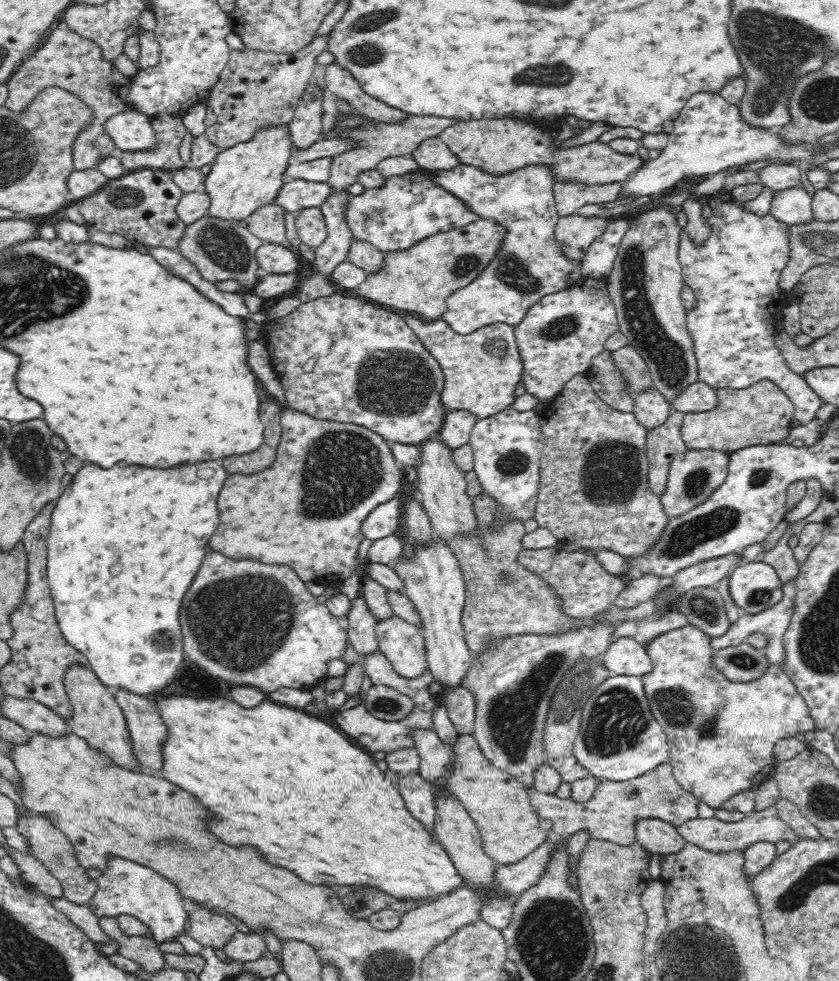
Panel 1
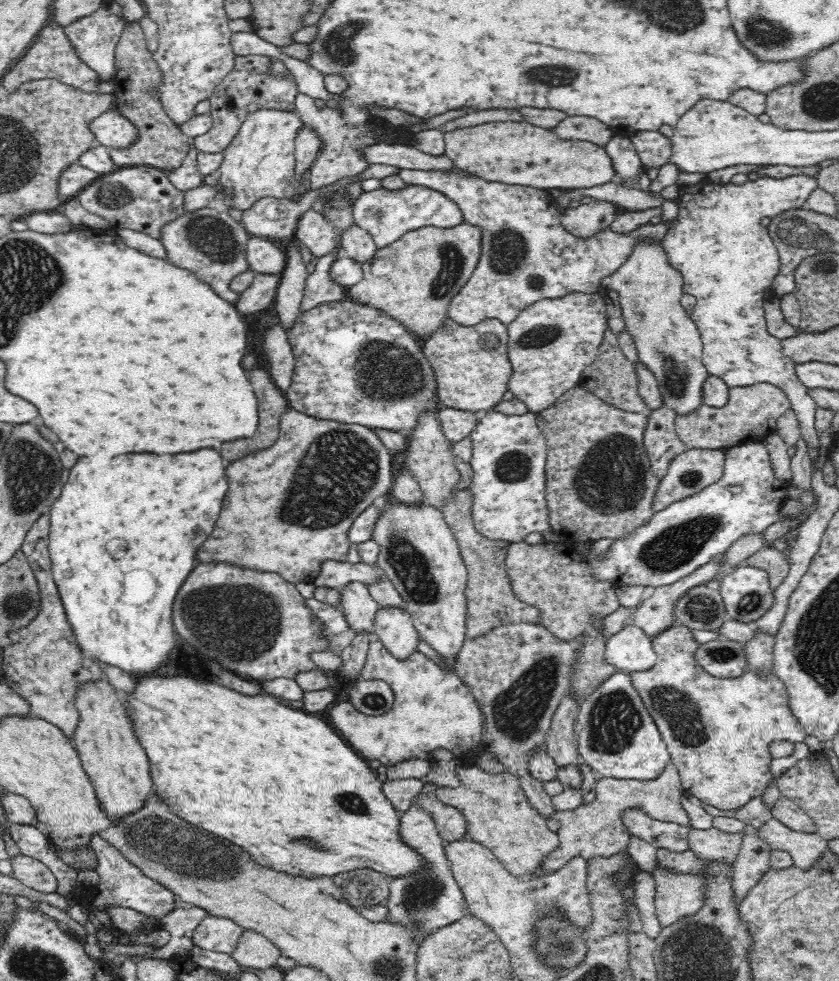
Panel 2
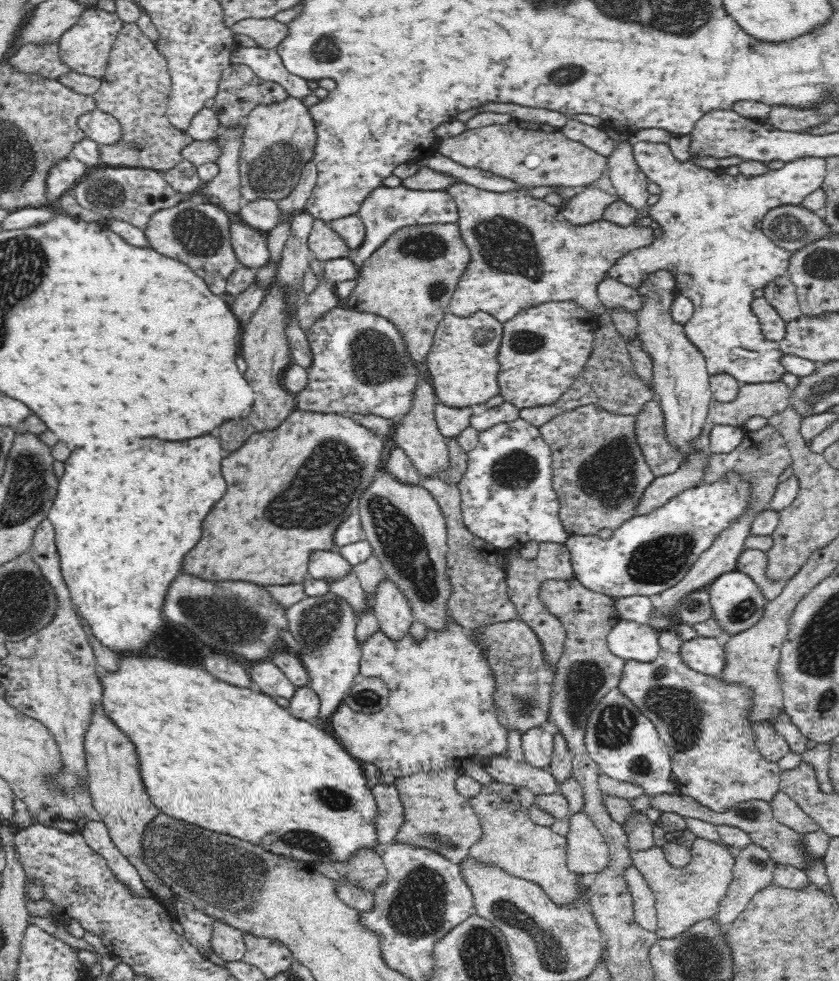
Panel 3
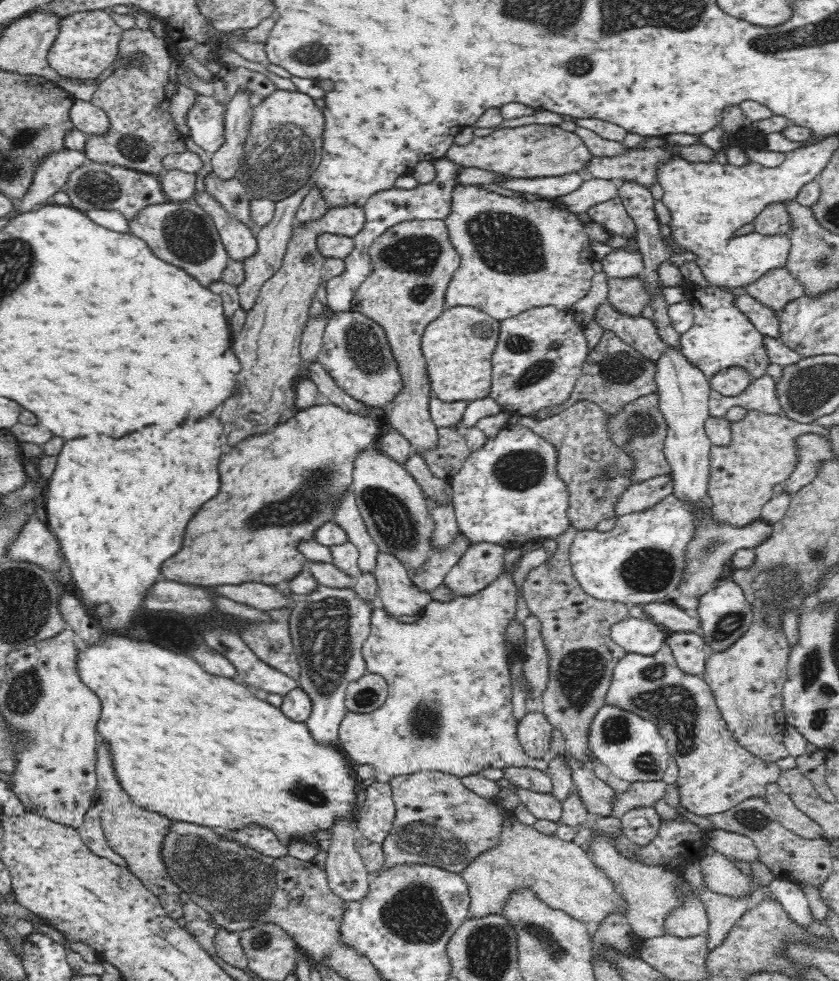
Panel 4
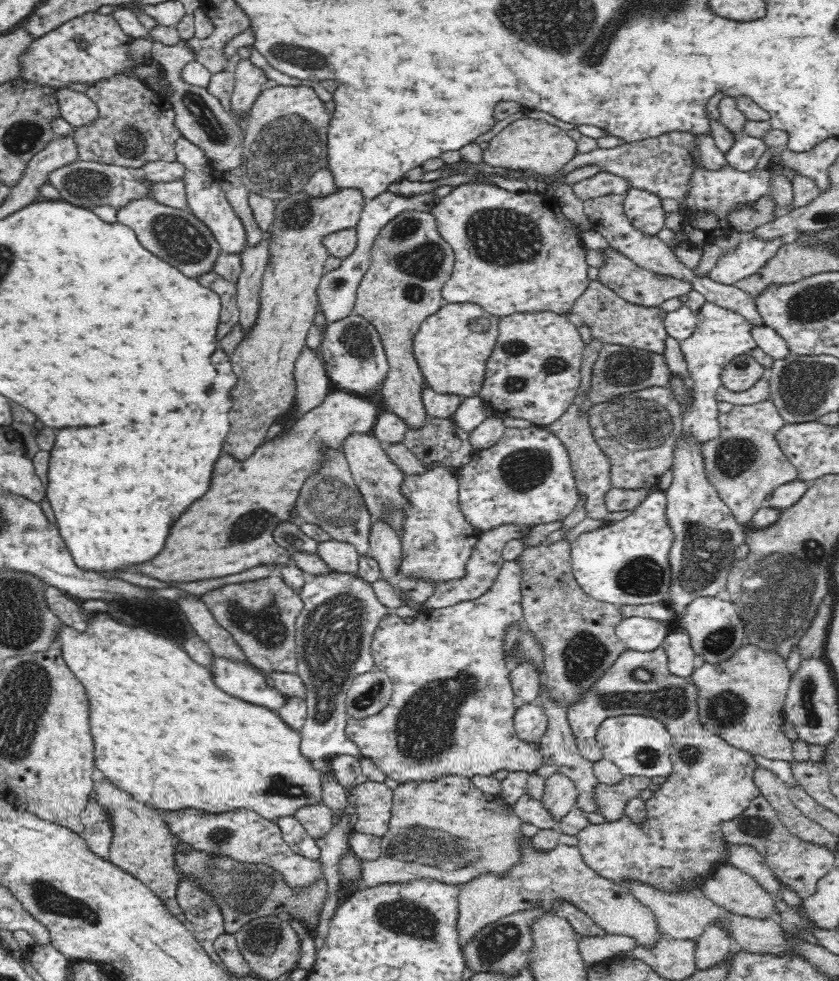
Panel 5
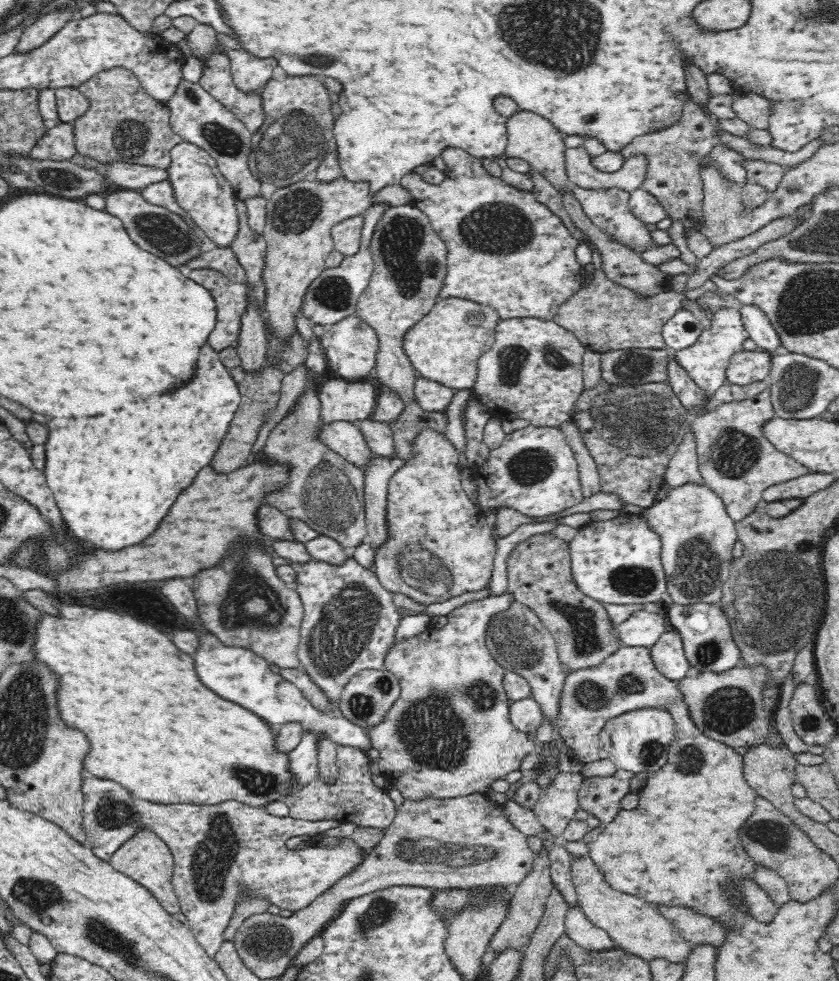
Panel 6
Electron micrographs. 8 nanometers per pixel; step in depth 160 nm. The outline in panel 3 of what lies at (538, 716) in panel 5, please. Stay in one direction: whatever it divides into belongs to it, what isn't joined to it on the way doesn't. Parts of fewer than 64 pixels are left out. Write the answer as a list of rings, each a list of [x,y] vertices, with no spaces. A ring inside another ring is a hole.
[[[544,727],[530,728],[521,734],[521,748],[524,752],[524,761],[547,770],[553,758],[553,736]]]

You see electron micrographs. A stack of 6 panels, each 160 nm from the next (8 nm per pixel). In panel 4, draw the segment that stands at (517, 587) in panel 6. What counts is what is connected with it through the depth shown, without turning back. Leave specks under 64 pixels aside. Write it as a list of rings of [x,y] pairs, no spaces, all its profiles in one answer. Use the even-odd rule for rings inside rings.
[[[570,525],[566,530],[554,538],[556,549],[550,557],[537,567],[531,568],[522,582],[521,592],[528,610],[540,622],[540,635],[544,639],[546,655],[548,655],[548,682],[542,698],[542,712],[548,722],[560,730],[565,739],[565,750],[570,752],[576,760],[593,766],[597,761],[589,757],[589,738],[586,736],[588,726],[591,725],[595,714],[604,706],[606,692],[612,682],[612,672],[616,663],[627,653],[618,646],[611,637],[611,628],[614,624],[630,617],[629,605],[612,601],[598,600],[586,594],[578,579],[571,570],[569,559],[570,548],[574,537],[579,530]]]

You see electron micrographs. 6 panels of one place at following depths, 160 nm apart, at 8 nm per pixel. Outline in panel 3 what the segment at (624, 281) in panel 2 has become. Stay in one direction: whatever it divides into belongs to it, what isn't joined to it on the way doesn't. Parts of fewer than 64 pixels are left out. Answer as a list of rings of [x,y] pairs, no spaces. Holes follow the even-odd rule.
[[[670,271],[650,273],[646,287],[640,290],[643,295],[643,307],[637,312],[637,334],[642,348],[653,360],[652,389],[660,401],[664,415],[664,433],[668,445],[680,451],[682,462],[689,463],[692,455],[698,451],[695,440],[703,431],[713,394],[709,385],[711,378],[706,368],[704,355],[690,343],[684,335],[683,326],[676,323],[670,315],[670,304],[677,297],[675,279]]]

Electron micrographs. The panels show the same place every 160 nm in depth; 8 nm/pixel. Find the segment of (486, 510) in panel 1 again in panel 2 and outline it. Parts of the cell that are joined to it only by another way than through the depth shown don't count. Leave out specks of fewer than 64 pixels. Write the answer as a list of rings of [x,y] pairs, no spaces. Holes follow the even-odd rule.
[[[455,489],[452,497],[441,508],[446,523],[456,537],[464,566],[468,569],[468,578],[466,578],[464,590],[467,610],[465,636],[476,638],[476,636],[482,636],[492,628],[508,624],[536,624],[539,620],[538,609],[518,600],[518,597],[512,593],[508,573],[505,569],[508,544],[502,541],[492,541],[482,536],[474,528],[471,509],[472,492],[468,489]]]

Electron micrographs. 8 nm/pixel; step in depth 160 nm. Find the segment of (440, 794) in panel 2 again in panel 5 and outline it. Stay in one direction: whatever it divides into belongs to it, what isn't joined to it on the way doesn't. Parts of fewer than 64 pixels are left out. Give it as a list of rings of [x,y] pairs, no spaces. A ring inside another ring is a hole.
[[[524,837],[521,850],[523,850],[521,861],[515,867],[512,867],[511,871],[508,871],[505,875],[484,873],[472,879],[469,883],[460,886],[456,926],[458,927],[457,943],[459,944],[462,955],[465,956],[463,951],[465,946],[471,943],[471,940],[475,939],[475,936],[490,923],[495,923],[498,919],[502,919],[503,916],[532,908],[538,900],[543,900],[543,904],[547,906],[547,910],[550,910],[551,907],[558,909],[557,905],[560,898],[569,900],[569,902],[577,906],[582,912],[585,912],[592,919],[592,922],[603,931],[606,931],[608,934],[628,936],[636,941],[636,946],[638,947],[651,949],[656,942],[662,938],[656,916],[653,915],[653,912],[647,906],[644,906],[624,885],[597,875],[596,872],[585,863],[579,847],[559,843],[553,851],[536,851],[536,849],[532,847],[531,839]]]

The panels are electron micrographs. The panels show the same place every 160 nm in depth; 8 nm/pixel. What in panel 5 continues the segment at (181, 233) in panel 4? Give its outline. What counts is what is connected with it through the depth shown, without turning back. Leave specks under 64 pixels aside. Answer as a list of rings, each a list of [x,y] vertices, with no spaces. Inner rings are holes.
[[[150,197],[136,198],[116,210],[116,220],[132,228],[146,250],[171,264],[185,276],[194,279],[212,271],[212,262],[216,262],[216,258],[222,252],[212,231],[188,208],[184,210],[170,208]]]

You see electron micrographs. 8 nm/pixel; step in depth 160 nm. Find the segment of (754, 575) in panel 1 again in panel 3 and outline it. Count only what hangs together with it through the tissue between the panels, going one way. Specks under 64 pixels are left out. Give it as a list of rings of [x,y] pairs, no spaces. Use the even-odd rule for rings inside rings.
[[[736,570],[725,572],[722,576],[713,580],[707,589],[710,607],[712,607],[713,611],[713,619],[722,628],[722,640],[752,628],[762,619],[764,608],[768,602],[764,599],[764,595],[758,585],[743,572]]]

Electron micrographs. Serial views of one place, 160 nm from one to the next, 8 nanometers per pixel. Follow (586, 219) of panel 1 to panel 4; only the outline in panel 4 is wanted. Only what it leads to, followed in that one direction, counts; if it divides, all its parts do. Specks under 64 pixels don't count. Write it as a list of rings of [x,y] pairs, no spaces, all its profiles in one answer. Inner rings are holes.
[[[594,178],[584,181],[578,190],[556,197],[554,200],[564,209],[575,214],[587,212],[590,206],[618,197],[618,186],[612,180]]]

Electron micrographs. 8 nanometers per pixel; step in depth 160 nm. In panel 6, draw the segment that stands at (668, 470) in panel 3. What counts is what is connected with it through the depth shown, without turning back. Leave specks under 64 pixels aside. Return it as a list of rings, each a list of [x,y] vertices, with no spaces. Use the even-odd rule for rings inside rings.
[[[600,378],[595,386],[584,388],[581,392],[575,402],[570,421],[574,421],[578,426],[586,449],[596,461],[600,473],[601,492],[618,496],[623,507],[632,504],[644,509],[657,502],[657,493],[665,482],[669,460],[675,455],[689,430],[688,410],[678,400],[668,382],[620,386]]]

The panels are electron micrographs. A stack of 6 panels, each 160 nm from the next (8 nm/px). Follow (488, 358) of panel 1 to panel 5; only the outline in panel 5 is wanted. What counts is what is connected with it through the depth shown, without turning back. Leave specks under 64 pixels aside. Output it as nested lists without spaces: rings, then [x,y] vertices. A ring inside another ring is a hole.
[[[446,302],[438,312],[428,316],[412,340],[412,352],[426,386],[436,392],[456,394],[461,398],[478,395],[484,380],[486,360],[496,344],[499,319],[479,304],[462,302]]]

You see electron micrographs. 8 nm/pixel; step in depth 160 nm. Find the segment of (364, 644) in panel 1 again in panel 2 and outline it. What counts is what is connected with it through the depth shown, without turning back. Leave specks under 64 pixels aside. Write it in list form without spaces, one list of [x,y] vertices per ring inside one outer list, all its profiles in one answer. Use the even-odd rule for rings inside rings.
[[[349,582],[340,588],[340,608],[352,630],[375,632],[374,620],[379,607],[362,582]]]

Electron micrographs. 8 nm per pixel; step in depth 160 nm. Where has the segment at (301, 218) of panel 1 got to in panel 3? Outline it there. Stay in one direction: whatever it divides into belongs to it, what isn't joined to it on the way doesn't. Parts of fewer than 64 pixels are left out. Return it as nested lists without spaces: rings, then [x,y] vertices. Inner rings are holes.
[[[316,219],[308,237],[310,250],[316,259],[326,261],[335,258],[346,258],[349,254],[344,239],[328,225],[327,221]]]

